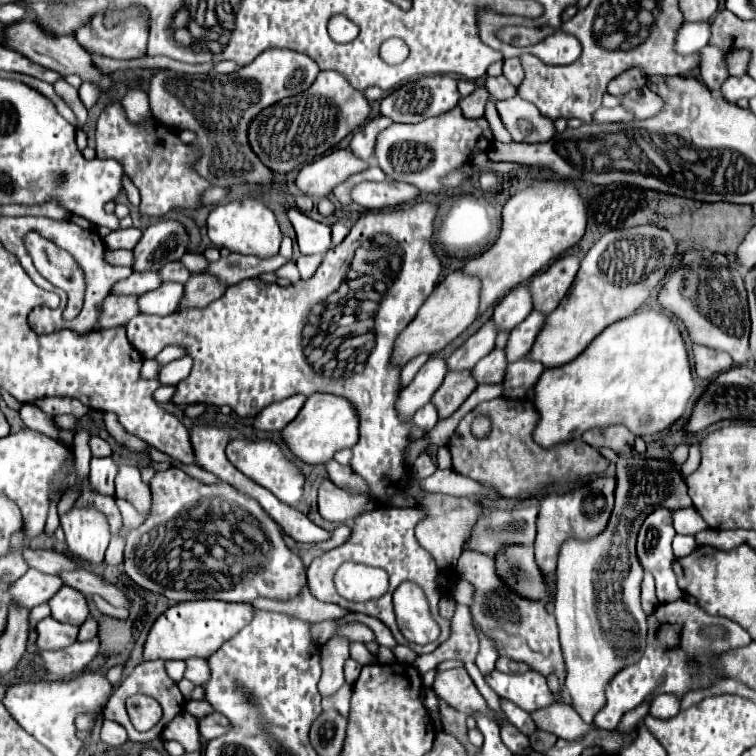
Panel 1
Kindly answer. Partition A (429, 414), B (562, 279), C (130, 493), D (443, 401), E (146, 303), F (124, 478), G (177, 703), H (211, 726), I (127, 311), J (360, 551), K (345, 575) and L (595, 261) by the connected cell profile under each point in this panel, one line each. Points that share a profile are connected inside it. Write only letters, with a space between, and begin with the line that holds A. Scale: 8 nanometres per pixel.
A
B
C F
D
E
G
H
I
J
K
L

